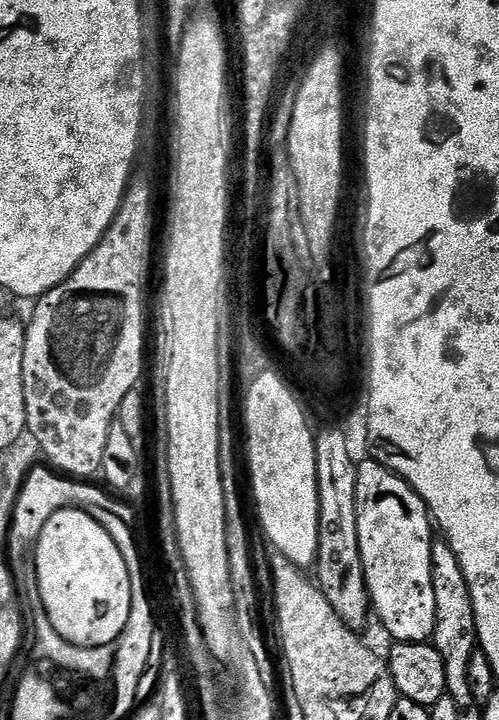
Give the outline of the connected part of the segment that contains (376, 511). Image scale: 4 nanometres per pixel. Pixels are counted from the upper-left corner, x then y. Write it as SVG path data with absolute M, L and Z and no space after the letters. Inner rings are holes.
M360 460L356 465L358 486L358 546L362 554L362 566L368 588L371 611L380 624L401 644L423 644L431 641L436 621L434 585L431 582L431 552L434 543L434 524L424 500L391 467L376 460Z

